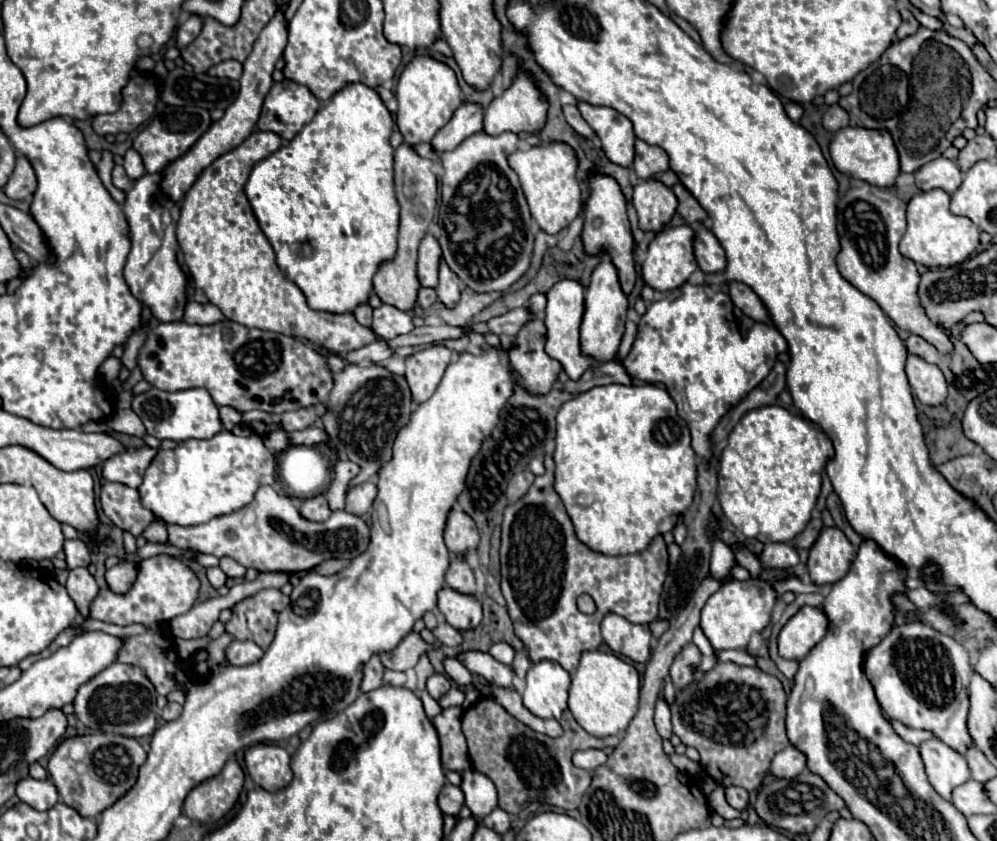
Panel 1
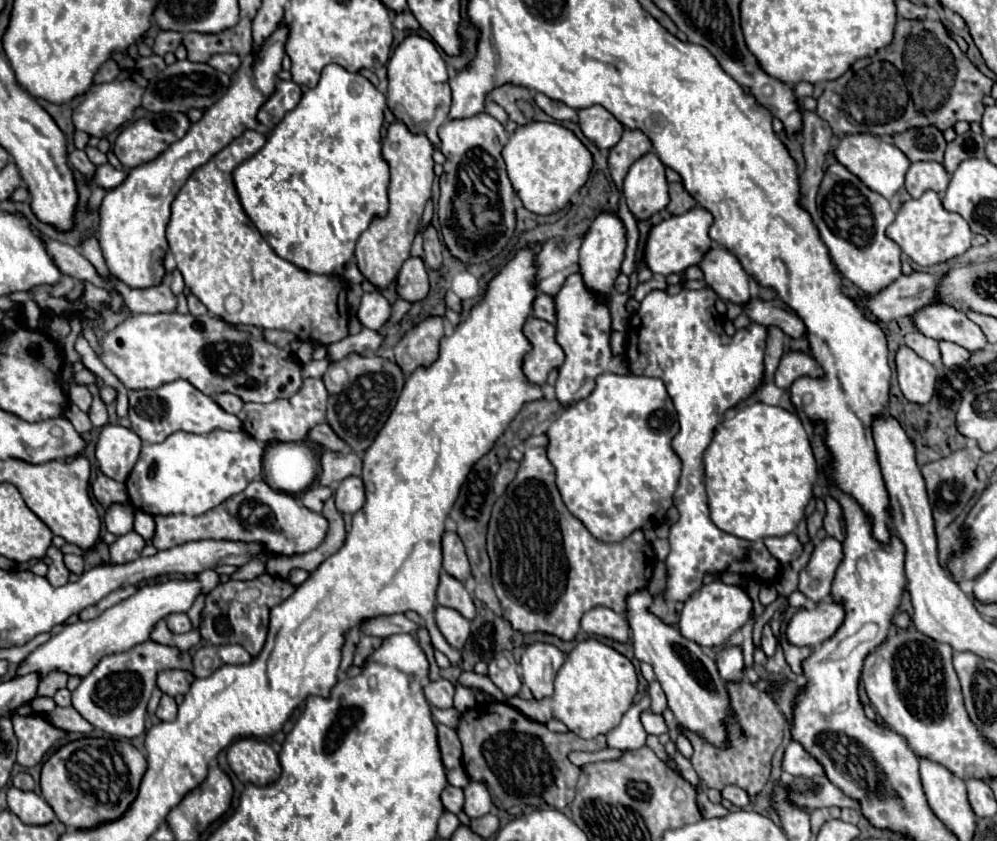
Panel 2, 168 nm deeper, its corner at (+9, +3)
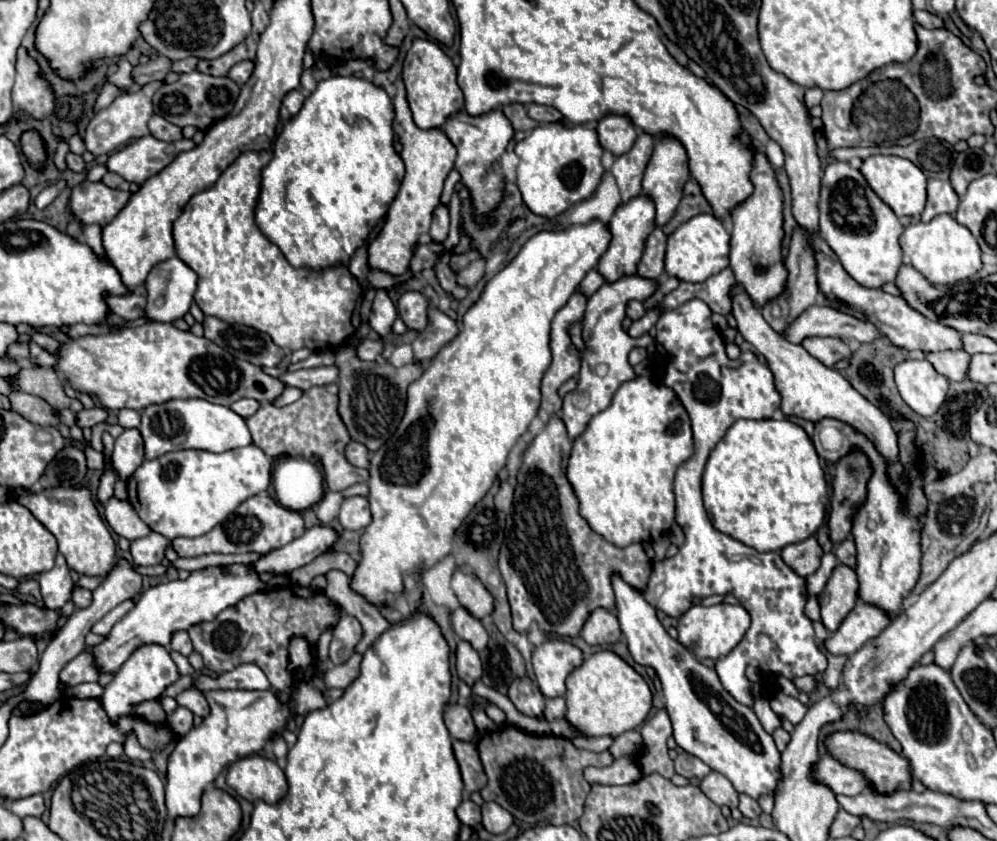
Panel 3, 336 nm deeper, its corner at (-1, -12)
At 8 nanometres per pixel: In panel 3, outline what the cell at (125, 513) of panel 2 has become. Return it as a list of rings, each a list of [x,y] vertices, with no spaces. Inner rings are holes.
[[[111,496],[109,502],[105,504],[105,520],[119,536],[123,536],[127,540],[135,540],[135,538],[147,536],[151,532],[147,528],[147,524],[143,524],[143,520],[139,520],[139,516],[137,516],[135,508],[131,508],[129,500],[119,500],[115,496]]]

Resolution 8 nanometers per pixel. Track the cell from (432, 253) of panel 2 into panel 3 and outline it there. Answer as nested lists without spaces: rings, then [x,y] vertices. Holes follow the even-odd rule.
[[[437,204],[435,212],[433,212],[433,222],[431,222],[431,230],[429,236],[433,242],[443,244],[445,238],[449,234],[449,208],[445,204]]]

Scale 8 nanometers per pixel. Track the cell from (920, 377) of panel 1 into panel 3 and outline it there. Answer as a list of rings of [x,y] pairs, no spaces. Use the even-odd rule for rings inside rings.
[[[905,360],[895,366],[895,384],[903,400],[921,416],[933,416],[945,402],[949,382],[927,360]]]

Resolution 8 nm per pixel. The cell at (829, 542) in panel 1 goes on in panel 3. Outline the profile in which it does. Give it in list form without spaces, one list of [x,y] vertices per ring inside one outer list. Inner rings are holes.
[[[837,566],[819,594],[819,606],[821,606],[821,622],[829,632],[835,632],[839,624],[845,620],[845,616],[855,608],[857,602],[857,574],[849,566]]]

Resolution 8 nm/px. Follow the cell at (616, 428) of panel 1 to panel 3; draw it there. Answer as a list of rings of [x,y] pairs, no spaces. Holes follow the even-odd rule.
[[[635,378],[623,382],[607,410],[595,414],[587,430],[573,442],[567,464],[567,478],[579,498],[581,516],[611,544],[623,548],[633,542],[659,540],[675,522],[673,478],[679,464],[693,454],[691,422],[671,388],[655,378]]]

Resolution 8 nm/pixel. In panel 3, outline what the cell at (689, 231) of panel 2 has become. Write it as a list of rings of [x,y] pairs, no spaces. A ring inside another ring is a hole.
[[[697,214],[667,238],[665,272],[685,282],[703,282],[729,266],[729,232],[715,214]]]

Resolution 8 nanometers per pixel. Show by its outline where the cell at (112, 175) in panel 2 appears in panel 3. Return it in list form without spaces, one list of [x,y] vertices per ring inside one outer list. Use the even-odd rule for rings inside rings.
[[[81,182],[71,190],[69,206],[73,216],[83,224],[109,224],[129,202],[131,192],[113,190],[103,182]]]

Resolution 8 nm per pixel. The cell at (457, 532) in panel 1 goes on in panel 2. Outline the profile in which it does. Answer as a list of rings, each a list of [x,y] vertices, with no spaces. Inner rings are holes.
[[[445,531],[443,535],[443,569],[459,581],[465,581],[471,573],[463,541],[457,533],[451,531]]]

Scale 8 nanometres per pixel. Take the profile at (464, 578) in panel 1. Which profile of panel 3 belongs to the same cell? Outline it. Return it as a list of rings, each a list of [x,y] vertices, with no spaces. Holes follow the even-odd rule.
[[[465,608],[455,610],[451,620],[453,620],[453,630],[459,636],[459,640],[469,642],[477,652],[481,652],[487,646],[487,632],[483,624],[477,618],[473,618]]]

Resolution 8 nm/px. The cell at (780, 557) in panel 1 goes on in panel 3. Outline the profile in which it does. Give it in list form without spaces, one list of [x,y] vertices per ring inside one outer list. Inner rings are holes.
[[[809,536],[807,540],[803,540],[799,544],[785,546],[781,550],[781,556],[799,576],[809,576],[819,568],[819,560],[823,556],[823,550],[821,550],[817,538]]]

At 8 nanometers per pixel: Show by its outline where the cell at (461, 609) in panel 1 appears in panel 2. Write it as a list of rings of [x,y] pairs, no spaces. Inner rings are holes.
[[[443,605],[435,607],[435,621],[443,637],[453,649],[461,649],[469,637],[469,619],[461,617],[457,609],[449,609]]]

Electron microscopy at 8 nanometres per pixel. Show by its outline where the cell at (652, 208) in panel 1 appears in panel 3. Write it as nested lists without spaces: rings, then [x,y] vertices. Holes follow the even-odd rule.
[[[659,136],[657,144],[655,144],[655,152],[647,164],[645,176],[643,176],[643,192],[649,194],[655,202],[657,208],[657,216],[655,222],[657,226],[663,226],[671,220],[671,216],[675,214],[681,198],[683,198],[683,184],[689,180],[689,166],[687,166],[687,152],[683,148],[683,144],[673,138],[673,136]]]

